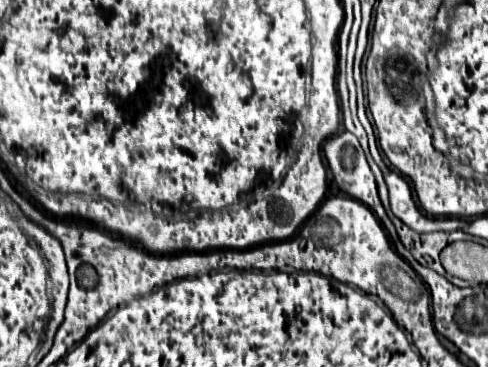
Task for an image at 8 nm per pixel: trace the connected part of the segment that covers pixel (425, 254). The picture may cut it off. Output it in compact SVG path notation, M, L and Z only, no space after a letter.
M396 225L396 231L400 235L400 241L404 243L404 247L414 255L414 259L424 265L424 267L430 267L434 271L438 271L440 275L444 275L444 269L440 265L440 251L452 243L452 241L466 241L466 239L472 239L470 235L462 233L462 231L454 231L454 233L428 233L428 235L420 235L420 233L414 233L410 227L404 227L404 225Z

